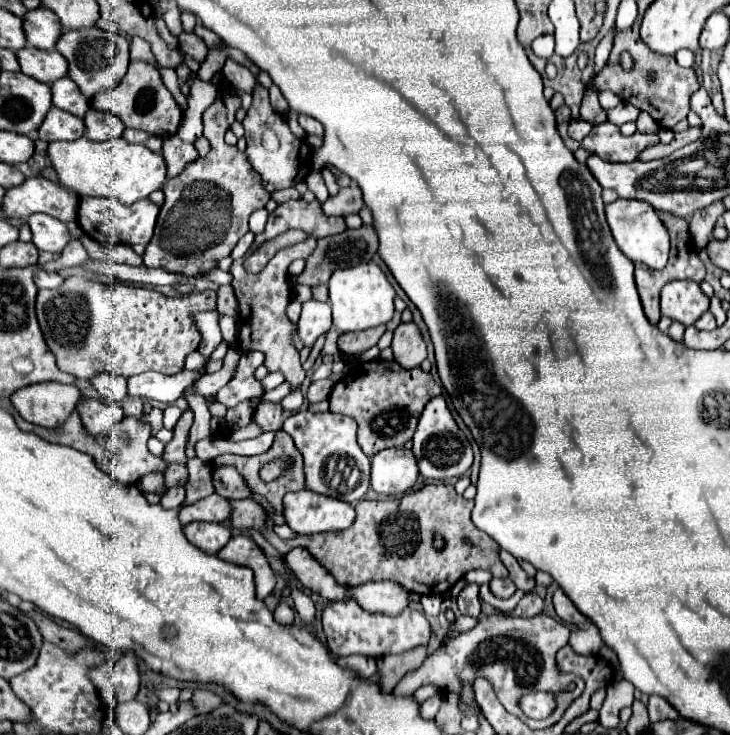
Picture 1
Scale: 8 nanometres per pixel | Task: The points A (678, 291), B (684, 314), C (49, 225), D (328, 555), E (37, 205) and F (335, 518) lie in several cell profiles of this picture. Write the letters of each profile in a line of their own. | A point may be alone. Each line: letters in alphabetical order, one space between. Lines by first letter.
A B
C
D
E
F

